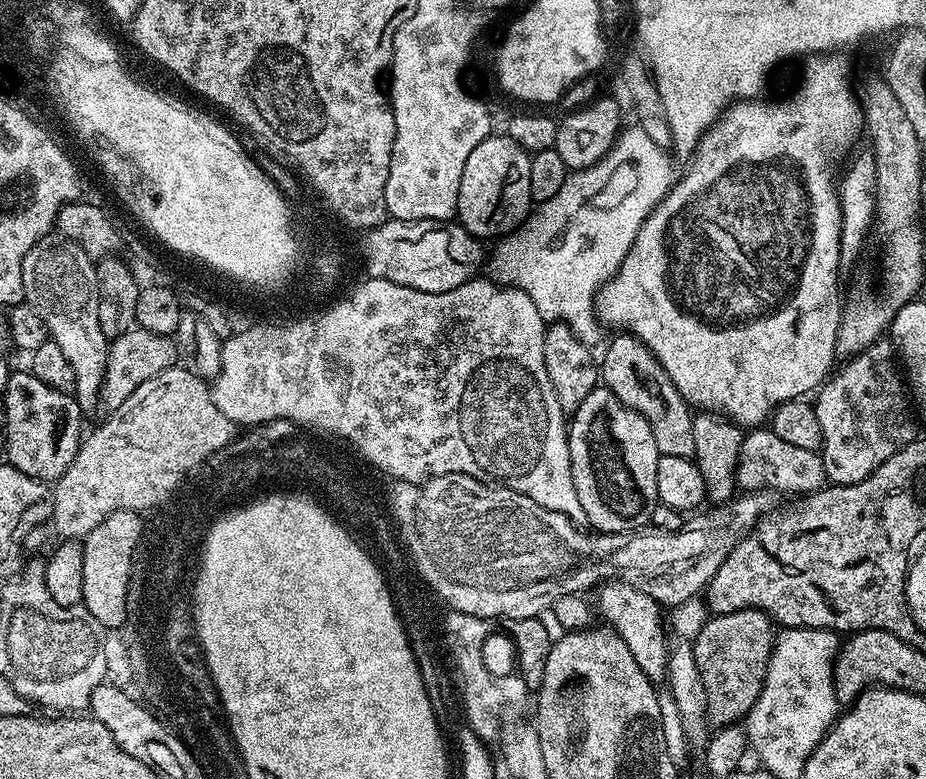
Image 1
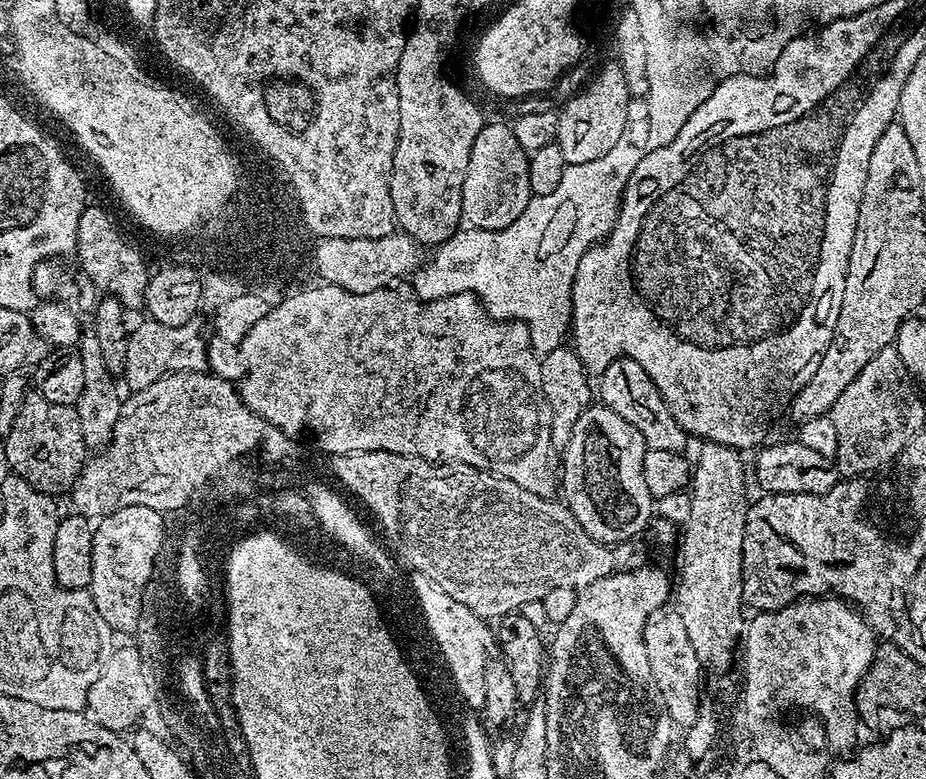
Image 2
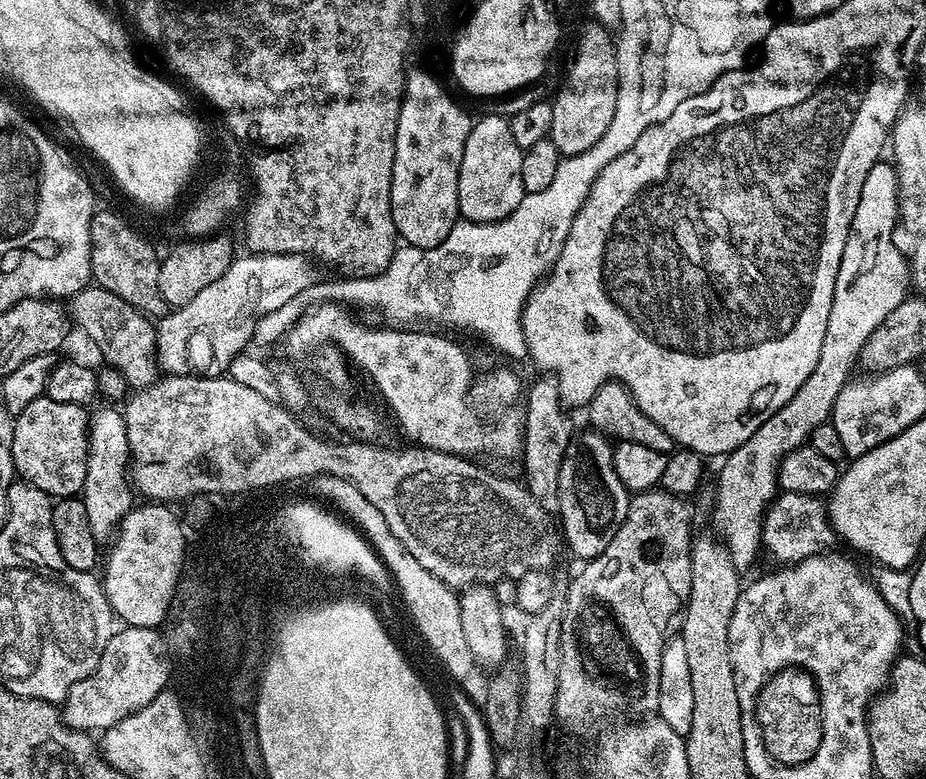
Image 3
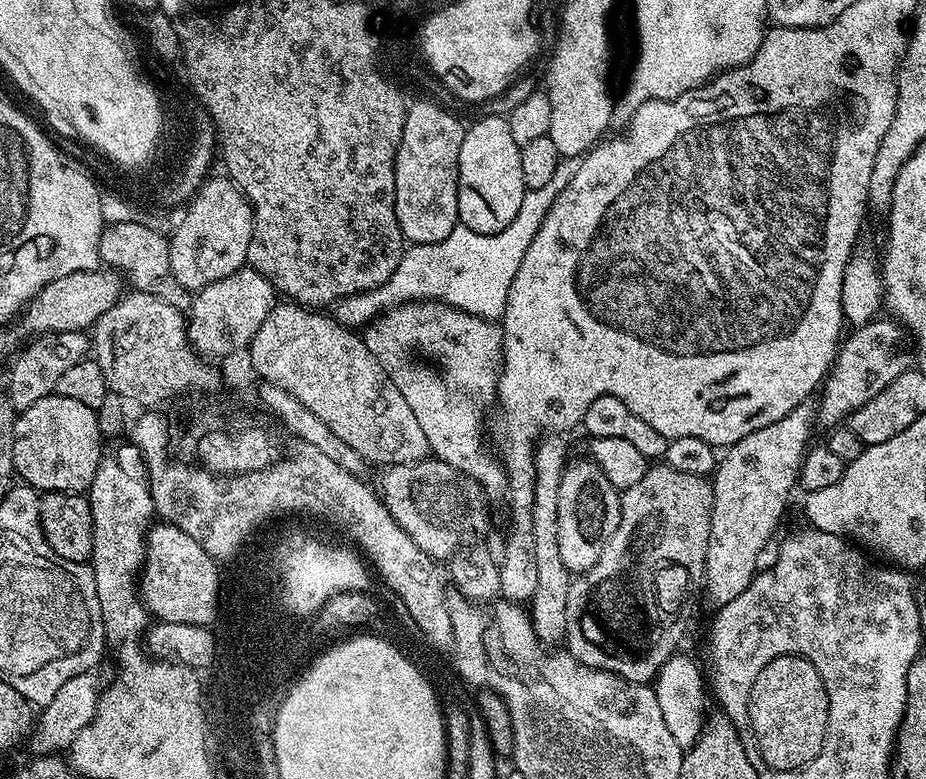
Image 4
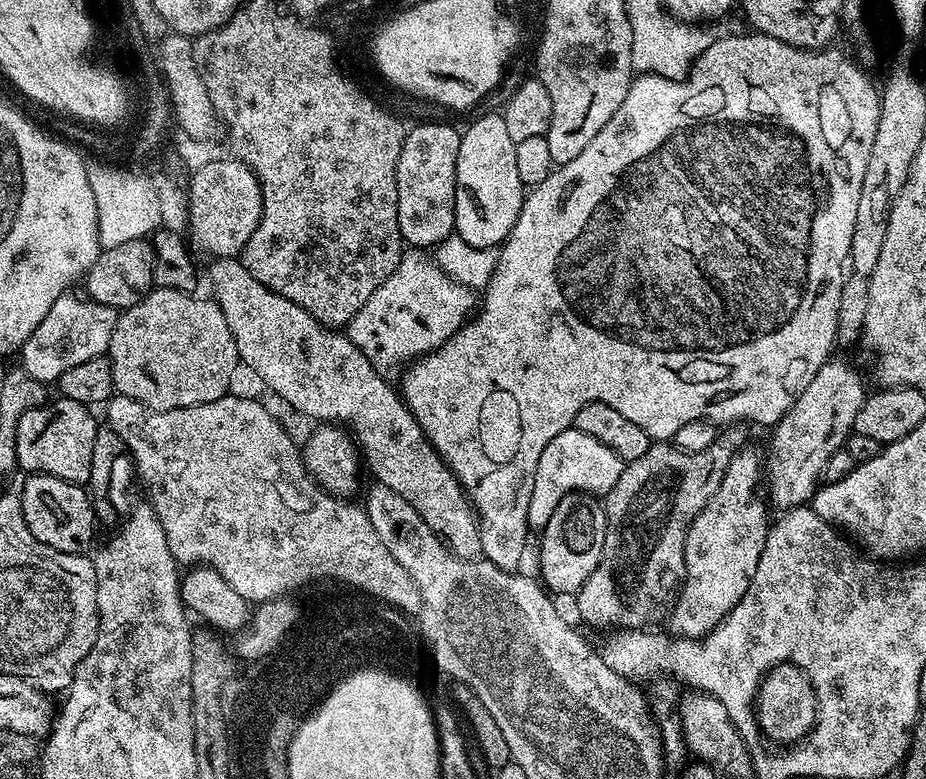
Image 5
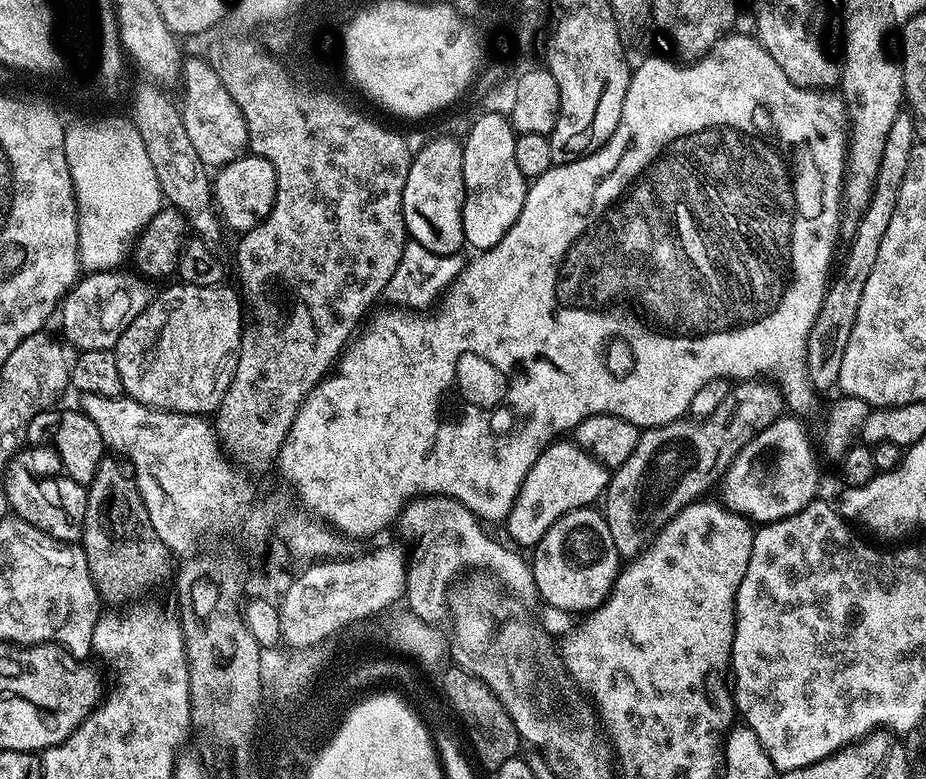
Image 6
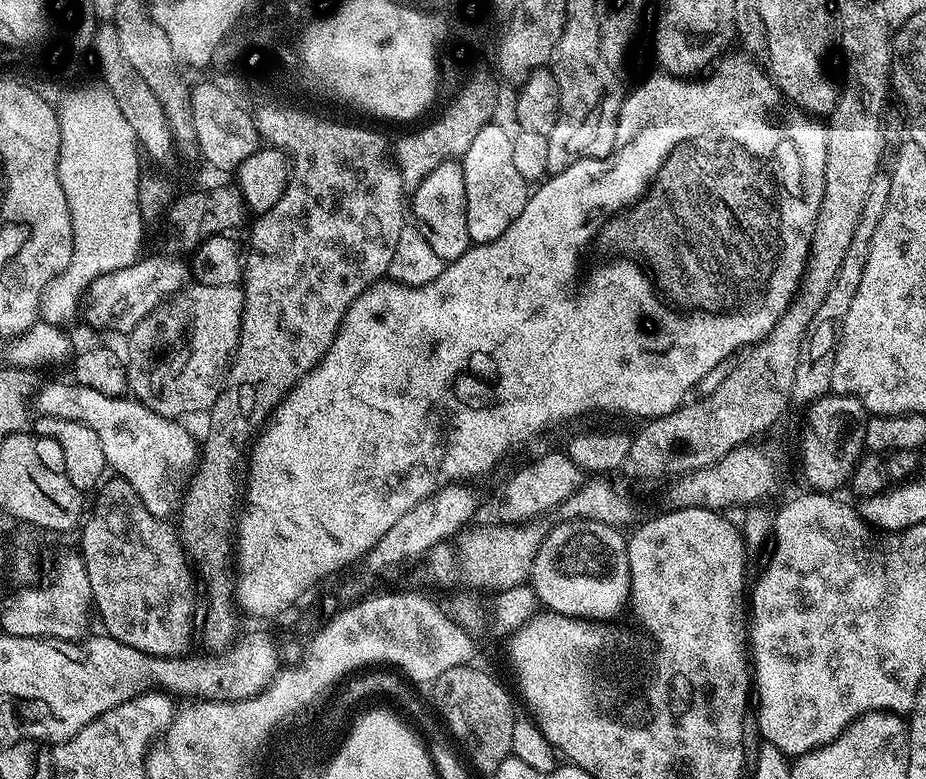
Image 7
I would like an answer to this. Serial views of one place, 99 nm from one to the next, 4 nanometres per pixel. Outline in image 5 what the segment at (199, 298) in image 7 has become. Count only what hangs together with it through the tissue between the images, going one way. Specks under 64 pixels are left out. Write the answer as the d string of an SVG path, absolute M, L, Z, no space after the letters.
M158 286L145 295L142 302L119 313L107 350L112 368L113 389L119 395L165 412L184 409L186 406L204 405L229 393L234 372L240 364L237 343L234 342L229 323L215 299L198 297Z

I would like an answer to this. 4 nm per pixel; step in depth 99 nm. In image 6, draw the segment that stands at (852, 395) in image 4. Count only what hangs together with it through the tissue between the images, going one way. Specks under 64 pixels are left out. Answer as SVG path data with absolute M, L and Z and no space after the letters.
M782 414L770 426L766 426L756 437L744 447L734 458L724 474L722 489L725 507L737 512L739 516L747 516L749 521L757 525L778 522L782 518L790 518L790 514L798 514L811 500L817 499L820 488L820 464L816 461L816 452L812 449L812 440L808 437L808 428L796 414Z

